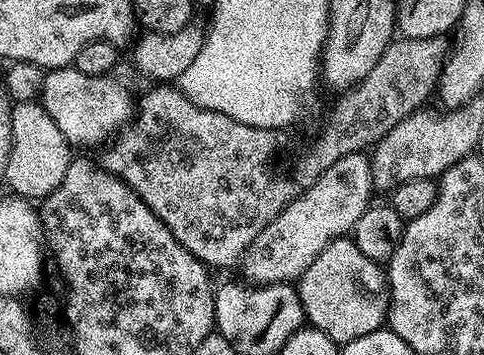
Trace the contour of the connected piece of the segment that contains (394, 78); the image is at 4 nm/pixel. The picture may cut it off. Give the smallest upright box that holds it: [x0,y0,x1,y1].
[99,36,450,270]

